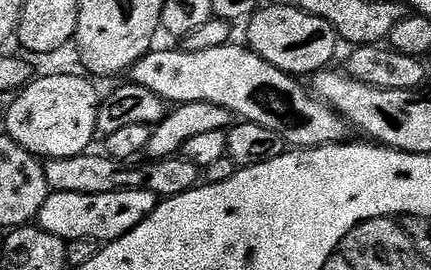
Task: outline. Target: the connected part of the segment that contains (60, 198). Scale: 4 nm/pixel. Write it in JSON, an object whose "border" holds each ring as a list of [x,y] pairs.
{"border":[[[117,190],[116,192],[100,192],[99,194],[89,194],[88,192],[50,192],[40,205],[40,210],[36,217],[36,224],[44,232],[52,232],[52,236],[62,239],[68,243],[72,240],[92,240],[99,244],[115,242],[120,236],[132,232],[149,216],[159,204],[159,197],[152,192],[143,190]]]}

